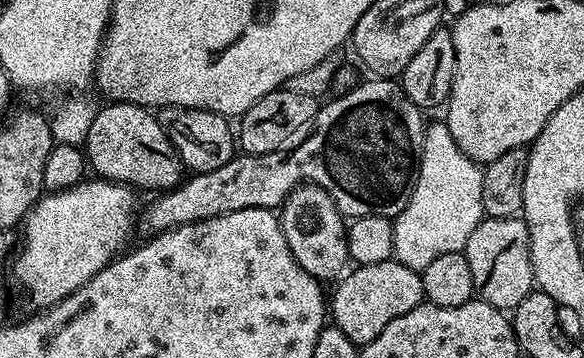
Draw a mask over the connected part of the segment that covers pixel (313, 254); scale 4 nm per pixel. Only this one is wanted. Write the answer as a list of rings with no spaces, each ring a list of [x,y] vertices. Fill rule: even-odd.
[[[304,183],[294,188],[280,208],[284,241],[292,257],[310,276],[319,281],[337,280],[351,262],[346,245],[347,220],[322,187]]]

